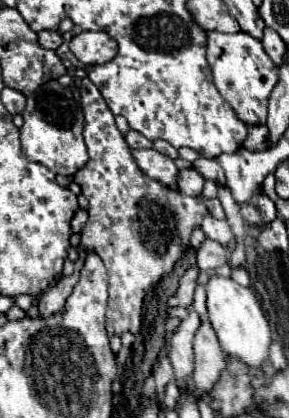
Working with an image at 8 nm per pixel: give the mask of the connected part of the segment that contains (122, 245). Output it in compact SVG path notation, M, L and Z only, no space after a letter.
M84 77L80 83L80 104L84 115L83 137L88 147L88 163L74 175L74 181L82 187L82 195L88 199L88 221L80 231L80 247L94 247L96 253L106 261L110 277L110 297L106 311L106 331L108 335L122 335L124 331L136 334L142 325L142 303L146 291L156 285L164 275L168 275L174 263L182 257L182 249L190 245L190 233L194 227L202 225L206 205L202 197L182 195L160 181L146 177L130 155L130 147L124 135L114 123L114 115L108 109L98 87Z

